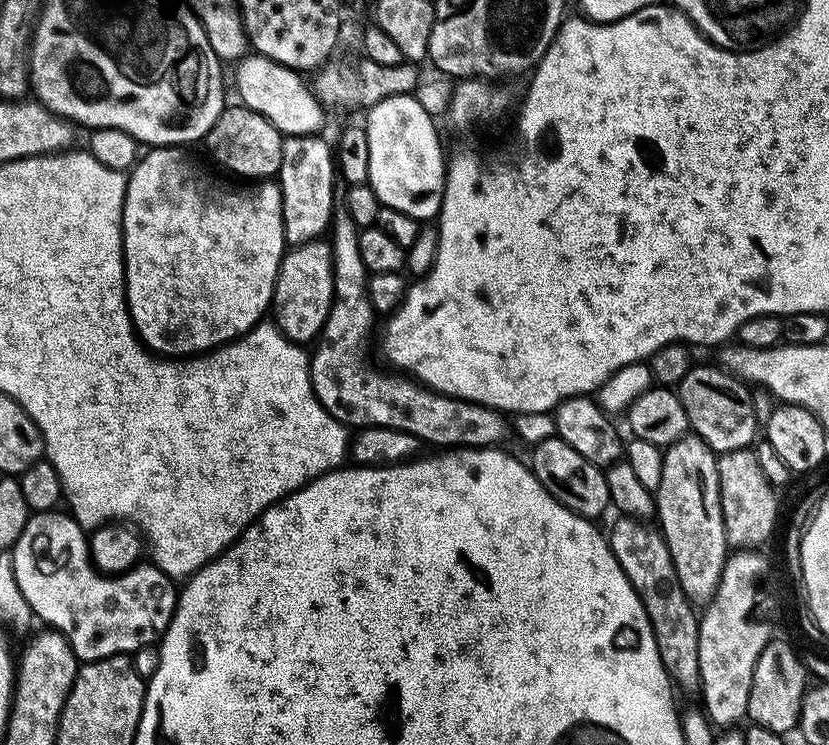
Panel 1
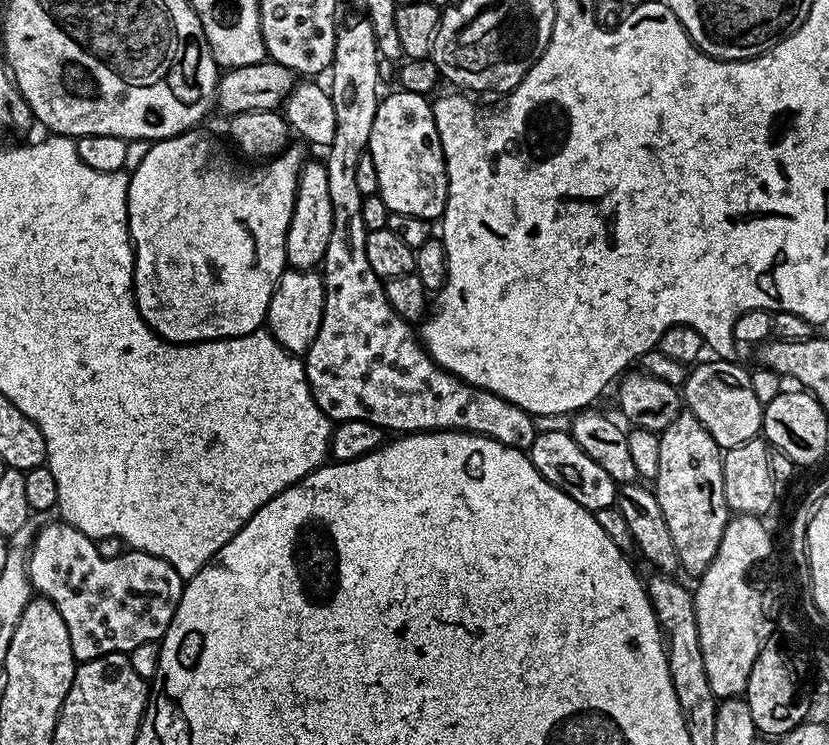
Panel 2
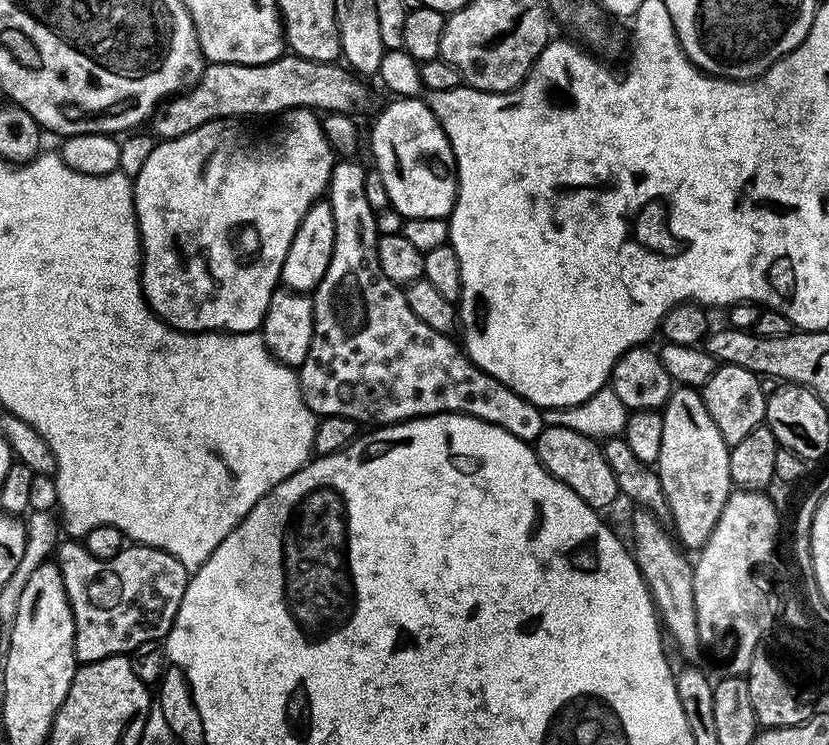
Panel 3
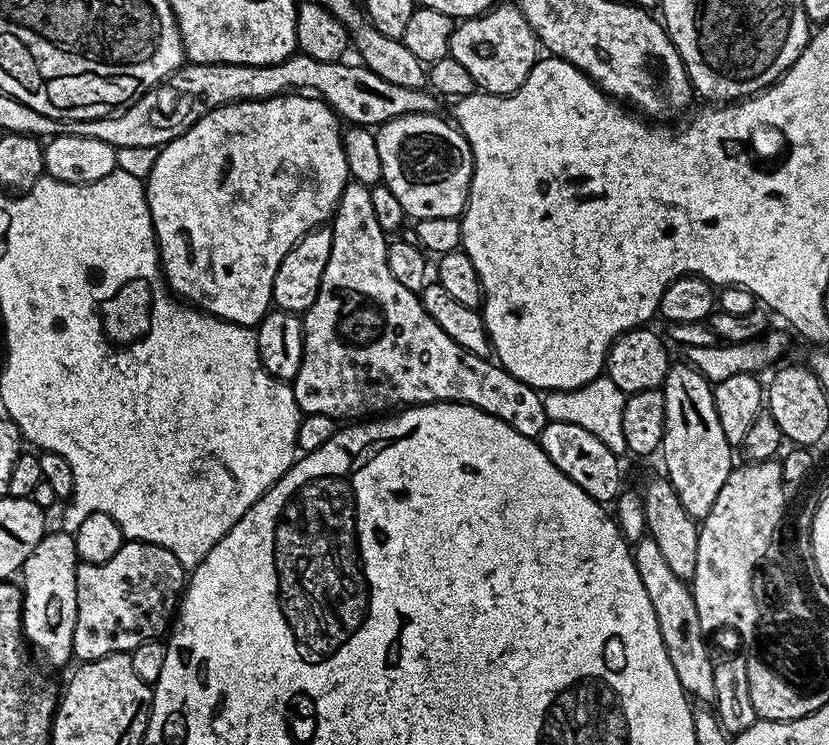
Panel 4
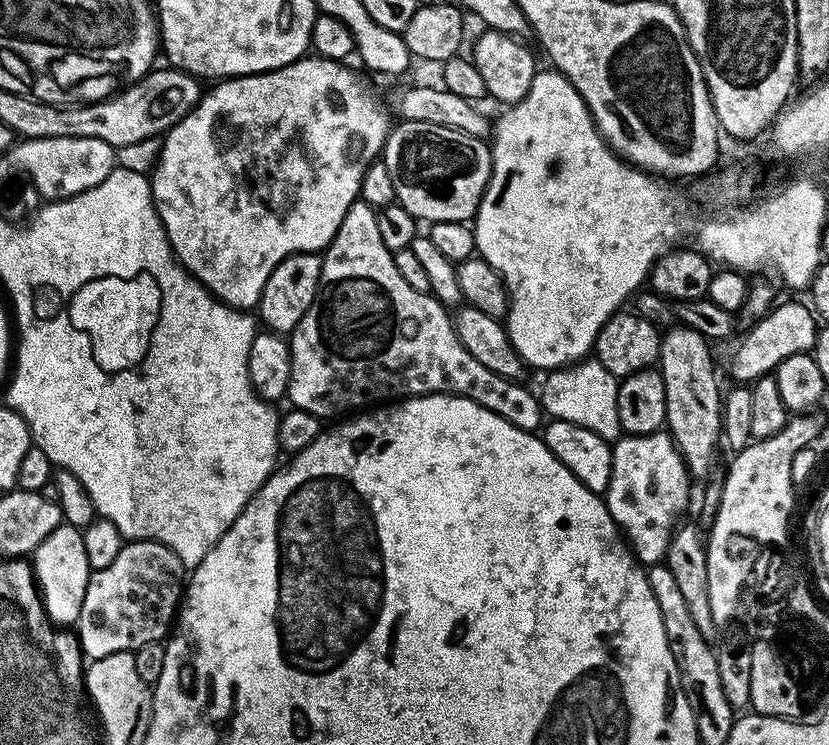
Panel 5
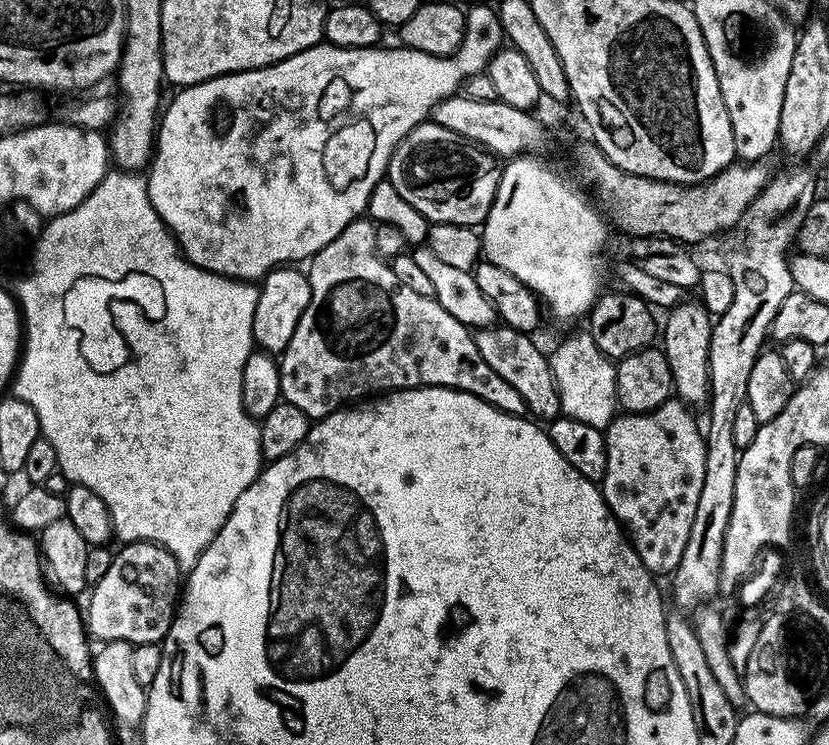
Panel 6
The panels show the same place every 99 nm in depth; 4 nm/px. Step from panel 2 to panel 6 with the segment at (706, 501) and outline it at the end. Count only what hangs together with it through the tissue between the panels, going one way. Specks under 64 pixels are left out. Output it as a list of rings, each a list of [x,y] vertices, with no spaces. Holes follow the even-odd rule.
[[[688,298],[674,307],[667,309],[665,320],[662,320],[662,351],[666,362],[670,362],[672,387],[675,395],[689,406],[707,405],[708,402],[708,359],[710,358],[710,338],[712,337],[713,317],[709,316],[703,304]]]

